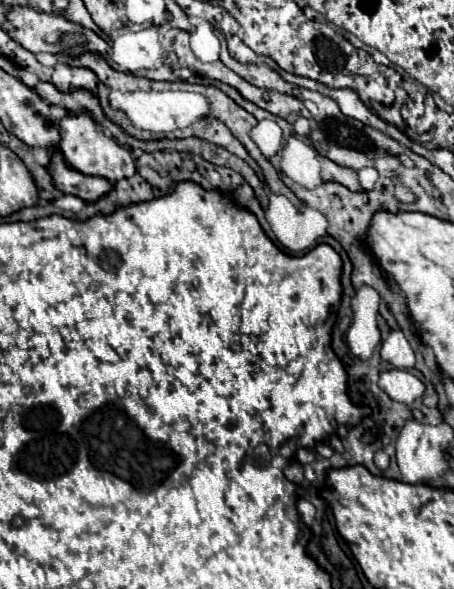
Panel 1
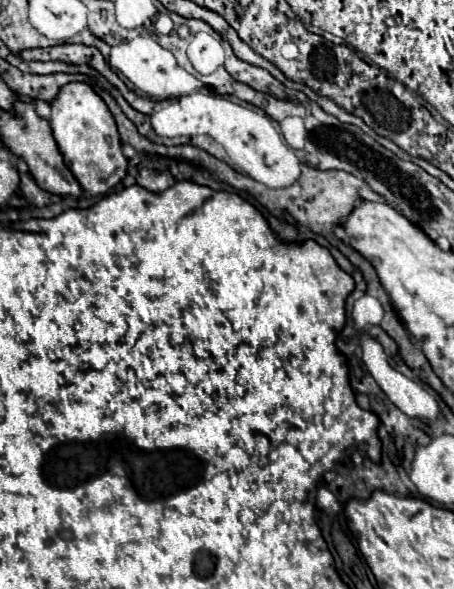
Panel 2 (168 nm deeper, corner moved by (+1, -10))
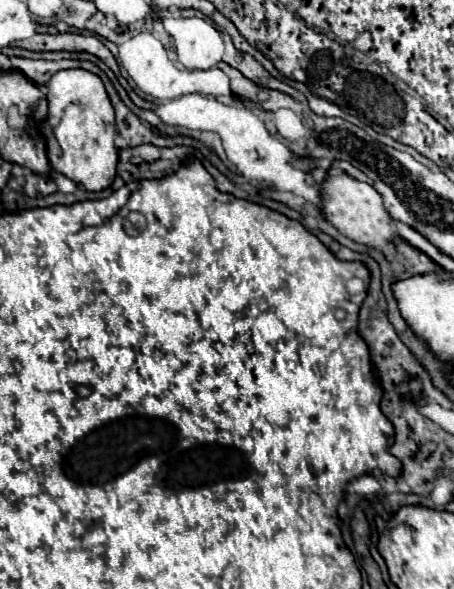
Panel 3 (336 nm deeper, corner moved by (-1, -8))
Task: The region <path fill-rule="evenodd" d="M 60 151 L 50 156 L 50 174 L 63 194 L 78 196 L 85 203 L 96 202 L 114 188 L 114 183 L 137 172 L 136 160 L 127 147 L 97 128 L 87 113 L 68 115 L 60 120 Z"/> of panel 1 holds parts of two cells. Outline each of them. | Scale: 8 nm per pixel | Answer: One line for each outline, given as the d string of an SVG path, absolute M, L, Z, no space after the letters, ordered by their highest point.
M87 113L68 115L60 120L60 152L67 167L87 176L97 176L117 183L123 178L131 178L137 172L136 160L127 147L117 143L113 137L97 128Z
M60 151L53 153L50 161L49 169L53 183L63 194L72 194L85 203L92 203L106 196L114 188L114 183L110 180L71 170L63 161Z

